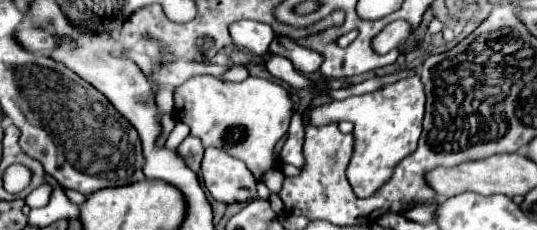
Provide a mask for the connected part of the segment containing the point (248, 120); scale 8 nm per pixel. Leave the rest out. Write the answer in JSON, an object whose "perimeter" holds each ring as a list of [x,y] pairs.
{"perimeter":[[[196,75],[174,89],[173,100],[176,117],[190,127],[190,135],[198,137],[204,147],[222,149],[228,155],[244,161],[258,181],[262,171],[276,165],[276,159],[272,157],[274,145],[286,135],[290,125],[290,93],[282,85],[258,77],[232,83],[214,75]]]}

